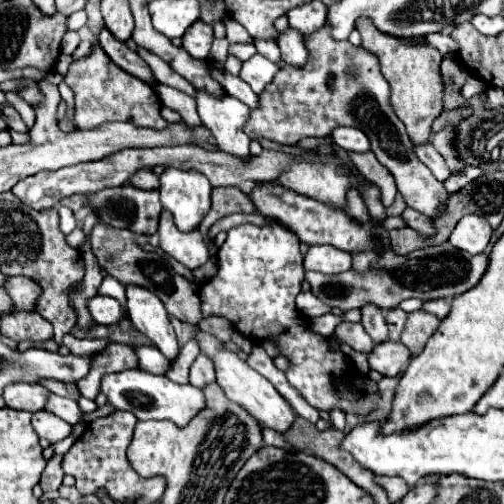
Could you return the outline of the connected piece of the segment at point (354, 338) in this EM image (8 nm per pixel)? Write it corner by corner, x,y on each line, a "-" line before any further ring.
341,321
335,327
335,333
341,341
345,341
351,349
359,351
359,353
369,353
369,349
375,345
371,341
371,337
365,333
361,323
351,323
351,321

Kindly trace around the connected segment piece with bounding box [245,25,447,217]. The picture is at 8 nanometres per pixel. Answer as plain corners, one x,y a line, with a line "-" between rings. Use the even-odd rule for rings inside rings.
325,25
321,31
309,35
305,45
309,49
307,65
301,69
285,65
281,69
281,73
277,73
277,77
259,95
261,107
251,111
251,117
245,125
245,133
251,139
269,139
269,141
277,141
281,145
293,145
303,137
331,135
331,131
335,131
341,125
357,127
367,133
367,137
371,141
371,151
375,153
375,157
393,173
397,189
403,195
407,207
411,207
423,215
429,215
429,217
433,217
433,213
441,213
441,209
445,209
447,191
445,191
443,183
437,181
433,177
433,173
429,173
429,167
423,161
419,161
419,157
413,153
413,143
405,131
405,125
397,119
397,115
393,113
393,107
389,103
389,83
381,75
377,57
373,53
369,53
367,49
363,49
361,45
355,47
349,41
335,41
331,37
331,25

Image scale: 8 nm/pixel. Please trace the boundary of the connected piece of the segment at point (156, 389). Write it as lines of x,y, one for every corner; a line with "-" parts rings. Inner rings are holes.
127,369
121,373
107,373
101,379
101,393
107,397
107,403
115,409
125,409
135,413
137,419
169,419
175,425
187,425
201,407
205,407
203,391
193,385
179,385
167,377
151,375
141,369

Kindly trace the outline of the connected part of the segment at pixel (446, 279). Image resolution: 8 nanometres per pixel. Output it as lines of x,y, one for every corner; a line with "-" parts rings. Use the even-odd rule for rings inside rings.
443,243
443,245
435,245
435,247
417,249
403,257
389,253
381,259
379,265
381,265
381,269
385,269
385,273
381,273
381,277
377,277
377,273
373,273
373,271
369,271
367,277
357,277
357,273
351,273
351,271
335,275
333,291
331,291
331,277
325,277
321,273
307,271
305,281
311,285
311,293
317,299
321,299
325,305
337,307
341,311
361,307
363,303
375,303
381,309
391,309
409,297
417,297
423,301
451,299
451,297
457,297
457,295
469,291
471,287
477,285
477,281
483,277
485,269
487,269
487,255
485,253
469,255
465,251
455,249
449,243

